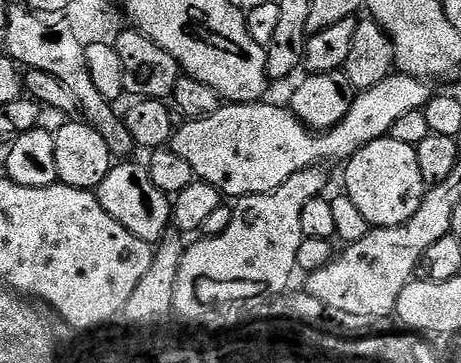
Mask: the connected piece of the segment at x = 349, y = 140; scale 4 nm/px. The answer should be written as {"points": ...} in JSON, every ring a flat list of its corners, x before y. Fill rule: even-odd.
{"points":[[393,72,382,84,359,91,345,118,331,130,319,132,304,126,291,109,267,106,264,100,224,104,210,116,185,121,185,126,177,125,170,149,194,168,199,181,214,184,225,199,268,194,298,172,324,164,320,162,347,163,366,144,389,137,394,123,406,112,423,110,430,97,428,86,423,78]]}

